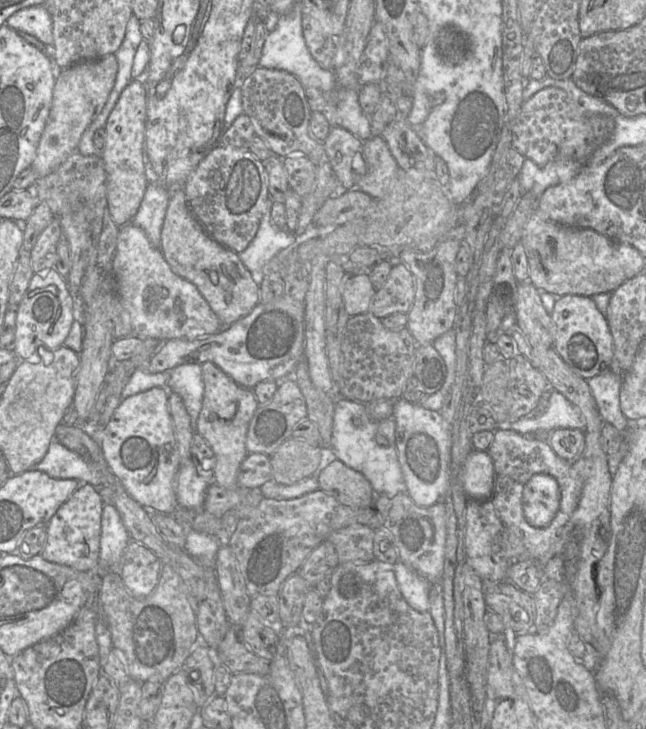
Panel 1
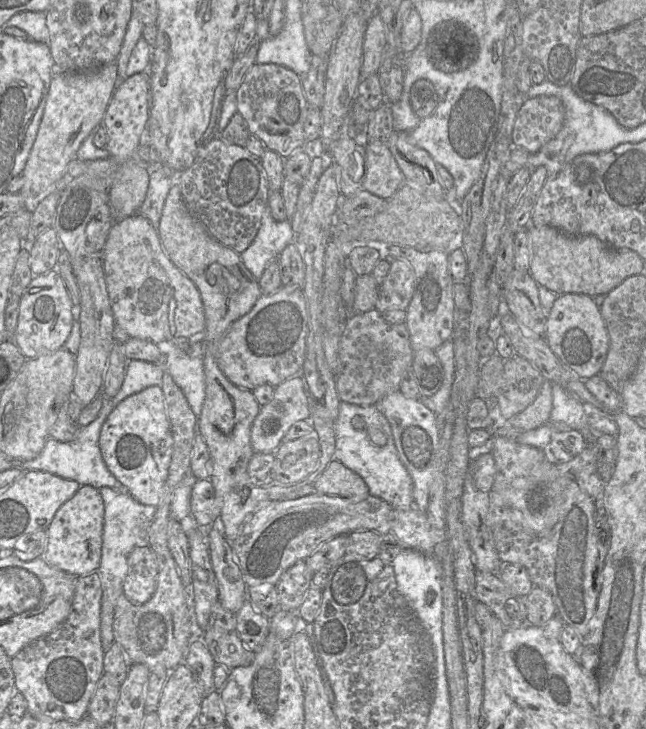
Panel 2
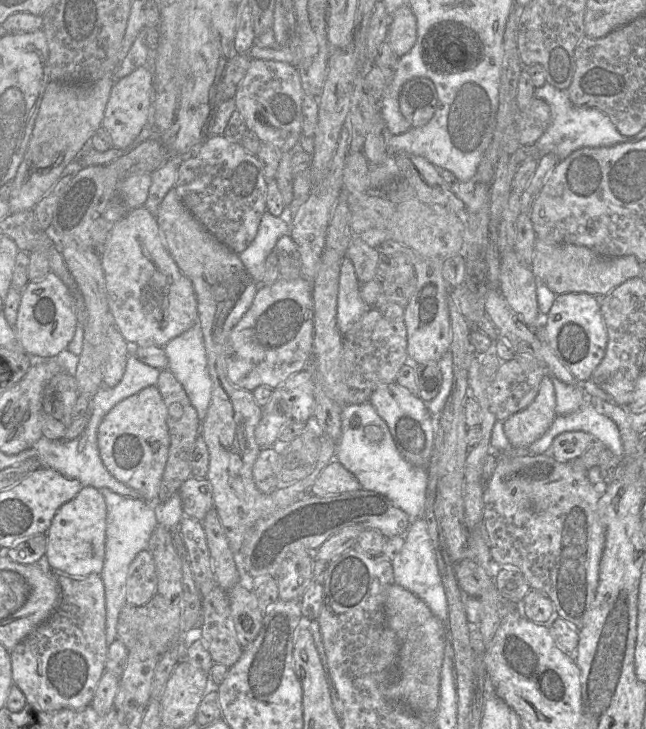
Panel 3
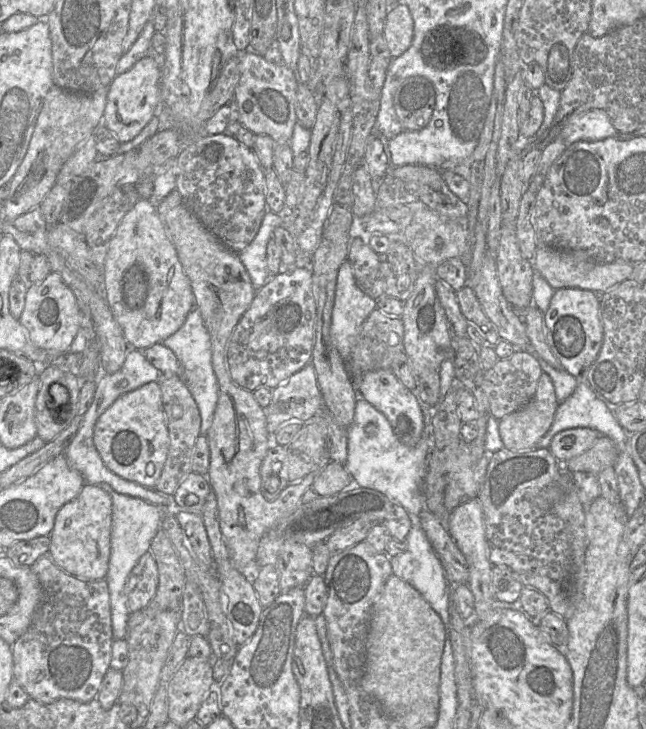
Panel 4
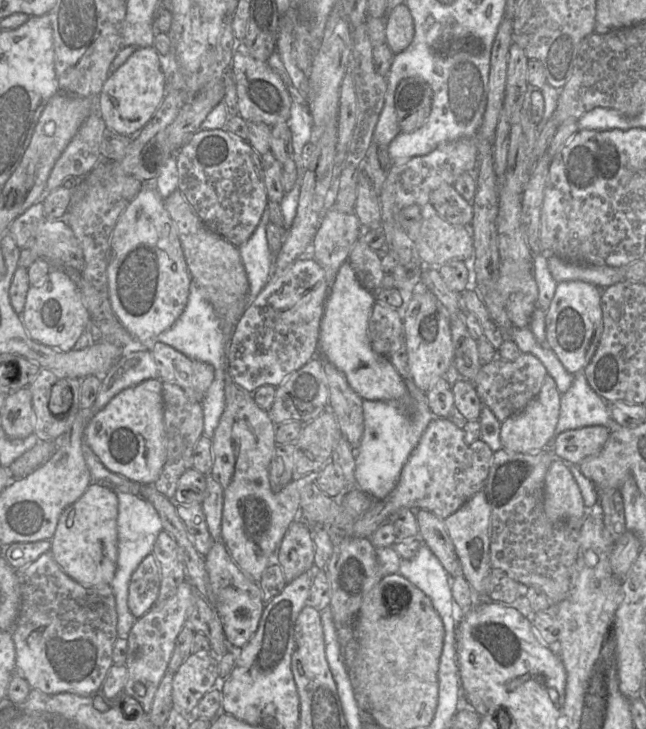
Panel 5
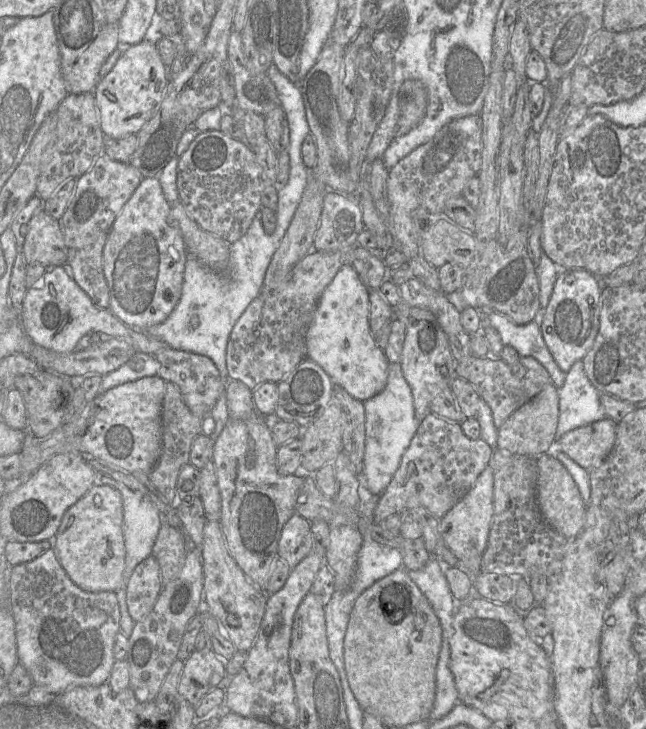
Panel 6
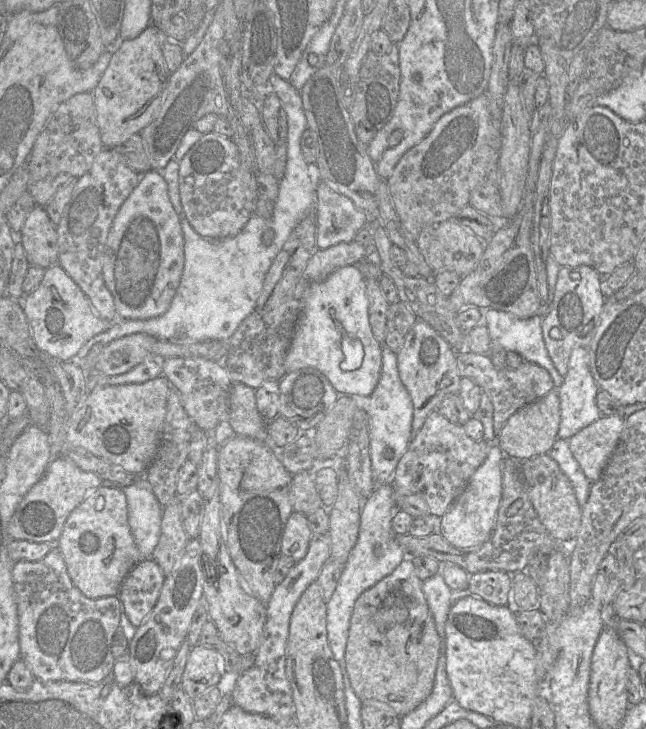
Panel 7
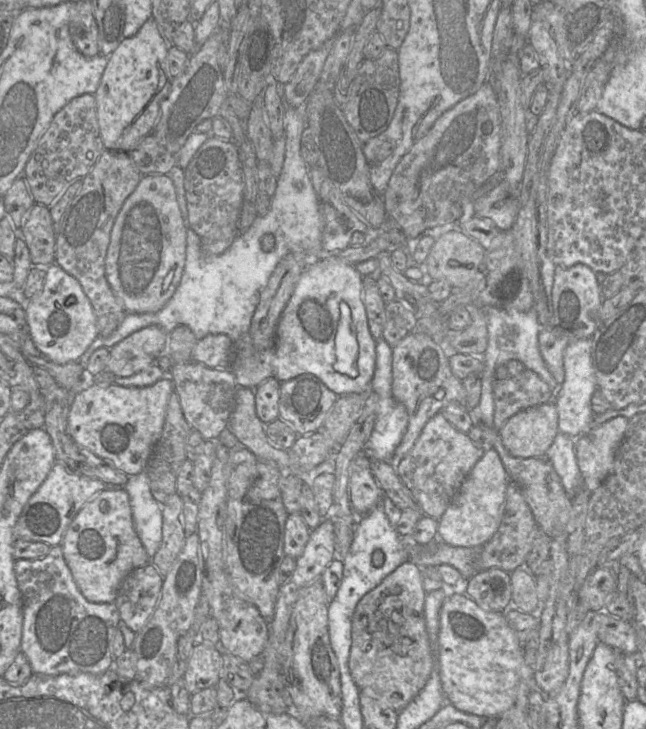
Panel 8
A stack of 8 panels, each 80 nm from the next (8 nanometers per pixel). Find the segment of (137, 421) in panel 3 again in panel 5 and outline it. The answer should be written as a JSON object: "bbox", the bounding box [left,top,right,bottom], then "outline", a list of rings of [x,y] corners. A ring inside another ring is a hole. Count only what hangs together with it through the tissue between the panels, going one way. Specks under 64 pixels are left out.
{"bbox":[84,379,167,485],"outline":[[[147,379],[115,395],[88,420],[84,442],[110,471],[138,484],[154,485],[167,456],[162,381]]]}

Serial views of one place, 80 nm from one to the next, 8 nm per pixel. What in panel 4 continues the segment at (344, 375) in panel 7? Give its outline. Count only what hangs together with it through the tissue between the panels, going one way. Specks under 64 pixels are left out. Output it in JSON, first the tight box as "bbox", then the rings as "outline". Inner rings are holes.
{"bbox":[330,260,424,447],"outline":[[[345,260],[338,272],[330,328],[332,342],[345,364],[363,322],[376,308],[376,300],[358,286],[350,262]],[[379,369],[365,373],[358,388],[358,396],[385,415],[402,444],[408,447],[417,445],[424,430],[424,416],[418,397],[415,392],[402,384],[391,369]]]}

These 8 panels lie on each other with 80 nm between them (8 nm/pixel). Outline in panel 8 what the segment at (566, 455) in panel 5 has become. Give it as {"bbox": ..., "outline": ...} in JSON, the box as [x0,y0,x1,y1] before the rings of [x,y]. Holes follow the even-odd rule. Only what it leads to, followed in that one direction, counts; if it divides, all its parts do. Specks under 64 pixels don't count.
{"bbox":[575,416,628,493],"outline":[[[616,416],[600,425],[592,426],[575,438],[577,463],[584,487],[592,493],[614,466],[617,450],[628,427],[628,419]]]}

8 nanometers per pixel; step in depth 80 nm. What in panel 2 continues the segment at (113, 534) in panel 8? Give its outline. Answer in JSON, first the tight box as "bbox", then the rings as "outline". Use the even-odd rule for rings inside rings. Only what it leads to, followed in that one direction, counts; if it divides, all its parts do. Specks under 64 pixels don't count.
{"bbox":[46,486,104,577],"outline":[[[80,486],[71,499],[55,513],[47,528],[46,562],[72,576],[80,577],[99,569],[102,555],[104,501],[98,489]]]}

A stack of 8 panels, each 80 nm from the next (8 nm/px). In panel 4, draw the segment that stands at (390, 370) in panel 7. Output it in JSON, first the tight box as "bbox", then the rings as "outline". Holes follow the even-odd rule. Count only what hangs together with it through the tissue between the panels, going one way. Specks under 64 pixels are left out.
{"bbox":[344,397,434,516],"outline":[[[362,397],[357,399],[354,420],[347,427],[348,455],[344,466],[351,474],[354,484],[381,492],[401,505],[410,516],[419,516],[421,511],[426,509],[423,483],[427,474],[427,456],[434,446],[432,432],[434,408],[427,406],[421,399],[419,399],[419,405],[424,416],[424,430],[414,447],[402,444],[385,415]],[[371,423],[377,427],[377,433],[373,437],[365,433],[365,427]]]}

